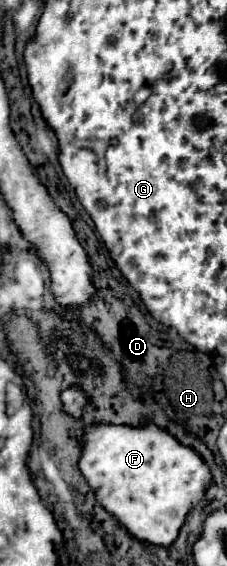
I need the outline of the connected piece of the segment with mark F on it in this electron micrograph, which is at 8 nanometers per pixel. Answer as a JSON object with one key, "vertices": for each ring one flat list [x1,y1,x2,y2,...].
{"vertices":[[155,422,143,426,89,424,77,436,81,444,79,470,105,506,135,540,167,548,179,536,187,512,193,510,211,484,211,470,193,448,181,444]]}

